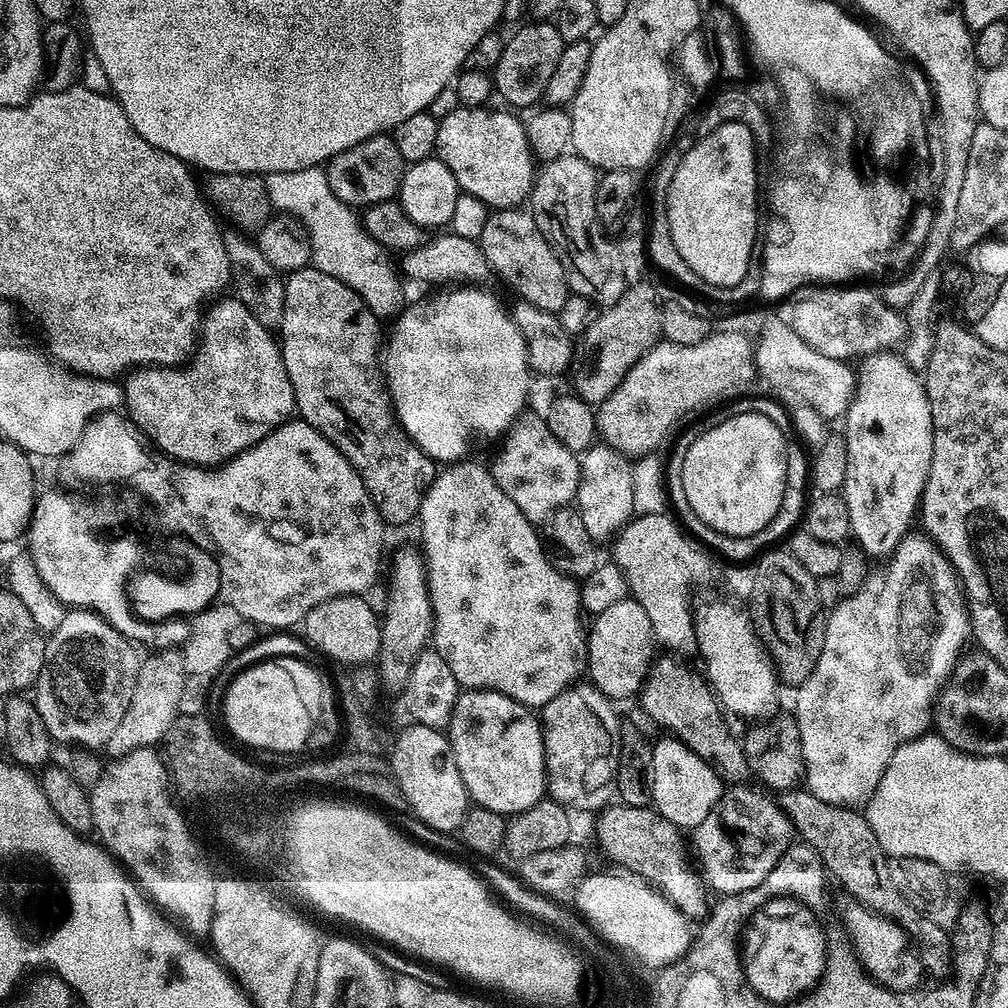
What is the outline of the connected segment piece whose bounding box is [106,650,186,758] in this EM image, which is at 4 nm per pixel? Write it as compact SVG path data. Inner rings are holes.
M180 650L153 652L153 656L149 660L145 659L141 663L129 709L126 710L126 714L123 715L122 722L119 723L114 734L110 735L106 745L109 757L119 757L123 753L131 752L134 748L151 748L159 745L167 731L170 730L171 723L182 712L180 699L184 696L186 678L183 673L178 672L178 664L182 662L184 653Z

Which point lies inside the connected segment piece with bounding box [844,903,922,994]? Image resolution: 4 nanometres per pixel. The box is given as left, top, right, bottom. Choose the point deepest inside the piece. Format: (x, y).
(881, 946)

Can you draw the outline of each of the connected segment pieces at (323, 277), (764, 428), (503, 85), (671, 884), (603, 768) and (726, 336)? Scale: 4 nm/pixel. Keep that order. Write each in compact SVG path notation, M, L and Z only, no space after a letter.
M315 266L291 273L284 280L284 293L286 310L278 329L278 343L286 374L290 374L290 386L294 386L299 419L314 426L314 430L322 433L348 459L350 466L354 466L385 525L415 521L424 489L429 488L436 477L438 464L405 434L392 409L392 400L382 379L381 321L346 282L330 278L330 274Z
M740 416L738 418L729 418L728 424L720 424L714 426L713 432L708 432L704 436L704 440L697 442L696 447L686 450L686 458L682 462L682 487L686 489L686 502L690 502L694 514L698 514L698 518L702 518L702 522L706 522L706 526L710 526L714 530L718 530L727 536L758 536L764 531L764 527L774 518L774 514L778 514L778 506L782 506L782 494L786 488L786 432L776 432L776 428L772 424L768 424L768 419L761 416Z
M529 22L525 28L520 28L511 37L507 37L502 58L498 58L494 69L494 92L501 96L513 109L531 109L535 100L539 101L544 95L550 77L558 66L558 58L562 58L565 42L562 34L558 34L555 23Z
M617 803L615 807L606 809L596 824L596 836L600 839L605 854L610 859L617 860L624 867L621 869L631 875L643 876L653 888L663 892L668 901L689 921L703 921L710 912L709 893L701 873L690 859L685 837L684 840L680 837L683 836L681 829L662 818L662 814L651 806L632 808L628 804Z
M580 682L558 694L558 698L550 698L539 709L538 719L544 733L546 792L569 809L590 807L591 796L615 781L622 720L612 708L615 708L613 701L607 696L591 683Z
M716 330L694 346L678 346L664 340L638 358L626 378L599 404L599 439L628 458L655 453L656 447L673 435L672 428L679 429L712 409L743 397L756 379L753 341L740 332Z

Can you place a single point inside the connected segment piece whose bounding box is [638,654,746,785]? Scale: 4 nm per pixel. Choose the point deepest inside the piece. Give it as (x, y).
(674, 696)

